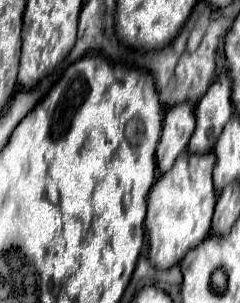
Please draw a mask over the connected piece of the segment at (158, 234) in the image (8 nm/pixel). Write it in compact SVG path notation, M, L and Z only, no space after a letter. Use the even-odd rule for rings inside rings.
M184 151L176 165L150 189L146 215L146 229L150 237L148 257L156 269L170 269L180 263L190 249L210 235L210 221L216 205L216 191L212 187L214 163L216 159L212 153L190 155Z

